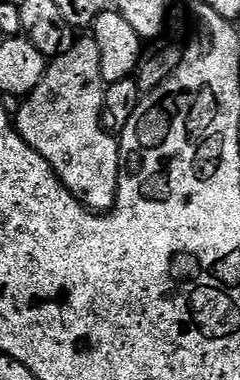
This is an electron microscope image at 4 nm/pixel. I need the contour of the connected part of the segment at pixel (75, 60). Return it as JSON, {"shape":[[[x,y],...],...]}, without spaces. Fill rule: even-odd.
{"shape":[[[78,38],[63,56],[55,56],[49,61],[40,86],[36,86],[36,90],[21,101],[22,109],[18,116],[16,112],[16,131],[22,135],[23,142],[50,163],[58,181],[82,203],[83,208],[99,214],[117,205],[120,178],[119,141],[102,126],[103,95],[101,54],[97,42],[94,38]]]}

